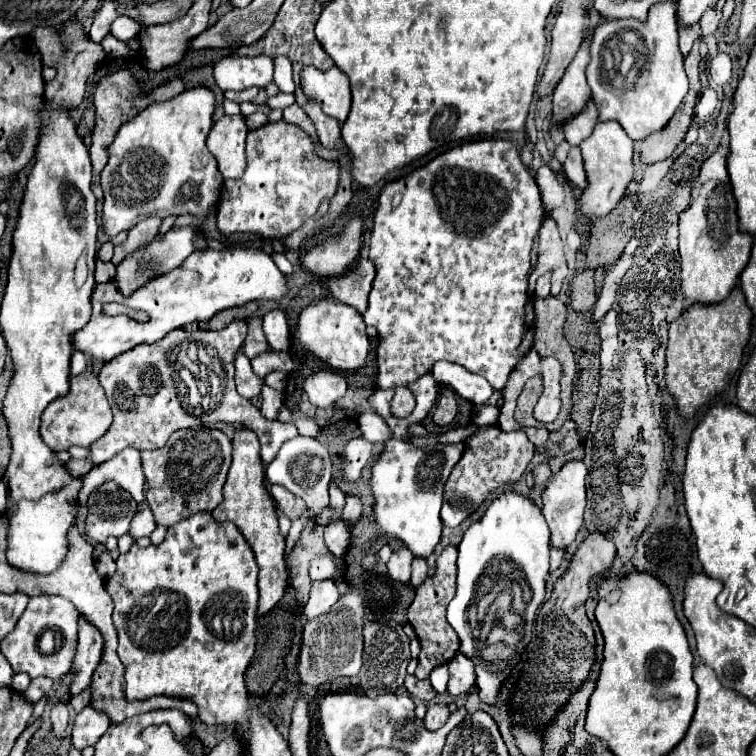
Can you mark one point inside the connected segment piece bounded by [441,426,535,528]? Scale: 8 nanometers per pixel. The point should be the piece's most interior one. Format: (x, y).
(492, 456)

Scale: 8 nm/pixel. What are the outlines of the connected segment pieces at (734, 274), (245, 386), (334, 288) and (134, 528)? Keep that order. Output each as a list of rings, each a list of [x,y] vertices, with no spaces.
[[[717,148],[717,152],[703,162],[693,184],[691,204],[679,214],[681,292],[691,304],[721,304],[737,286],[753,246],[751,236],[737,232],[737,204],[733,200],[725,158],[727,152]]]
[[[239,348],[237,358],[235,358],[235,384],[237,384],[237,392],[245,398],[253,398],[259,394],[259,388],[263,384],[261,378],[257,378],[251,370],[251,362],[245,356],[245,352]]]
[[[357,258],[357,262],[339,278],[329,280],[329,292],[343,304],[355,308],[359,314],[367,310],[369,292],[375,280],[375,266],[369,258]]]
[[[145,506],[145,508],[143,508],[141,512],[137,512],[137,516],[133,518],[129,534],[131,534],[133,538],[141,538],[141,536],[149,536],[155,528],[157,528],[157,522],[155,522],[153,510],[151,510],[149,506]]]

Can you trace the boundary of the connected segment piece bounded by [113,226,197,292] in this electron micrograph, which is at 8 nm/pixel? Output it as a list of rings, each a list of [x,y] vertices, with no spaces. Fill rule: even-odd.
[[[193,226],[171,228],[163,238],[155,236],[155,240],[147,248],[141,248],[141,250],[129,254],[121,264],[117,264],[117,274],[113,280],[117,282],[117,286],[121,286],[121,292],[133,292],[133,288],[141,288],[141,284],[145,284],[145,280],[149,280],[149,276],[159,276],[161,272],[169,272],[169,270],[181,266],[185,256],[189,256],[195,250],[197,248],[193,244]]]

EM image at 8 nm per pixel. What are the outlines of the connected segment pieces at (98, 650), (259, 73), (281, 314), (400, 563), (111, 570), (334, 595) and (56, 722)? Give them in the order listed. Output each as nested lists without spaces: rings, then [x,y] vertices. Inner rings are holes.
[[[79,616],[79,646],[73,662],[77,680],[73,680],[73,694],[81,692],[91,684],[91,676],[99,666],[101,654],[103,654],[103,634],[97,632],[97,628],[89,620],[85,620],[85,616]]]
[[[225,56],[215,64],[215,82],[225,90],[247,90],[251,86],[265,88],[273,80],[273,60],[267,56],[233,58]]]
[[[275,308],[269,314],[263,316],[263,330],[267,336],[267,342],[273,350],[281,352],[287,346],[287,334],[289,334],[289,326],[287,326],[287,318],[285,318],[285,310]]]
[[[399,548],[391,554],[389,562],[387,562],[387,568],[389,568],[389,576],[397,582],[403,582],[407,584],[409,578],[411,578],[411,560],[413,560],[413,554],[409,552],[409,548]]]
[[[103,552],[99,558],[97,558],[97,572],[107,580],[115,574],[115,560],[111,558],[109,552]]]
[[[317,580],[311,584],[309,600],[303,608],[303,614],[311,620],[331,610],[331,606],[339,600],[339,590],[333,580]]]
[[[57,704],[51,708],[51,722],[53,722],[53,732],[57,738],[65,738],[65,730],[69,724],[69,712],[65,704]]]

